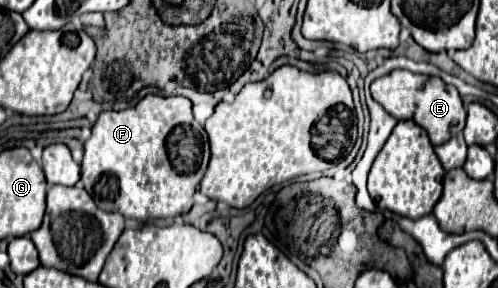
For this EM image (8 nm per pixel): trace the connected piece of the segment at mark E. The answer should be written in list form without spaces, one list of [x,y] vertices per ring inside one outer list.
[[[393,70],[391,74],[377,78],[371,84],[371,94],[397,120],[413,120],[421,128],[427,128],[427,134],[435,146],[447,142],[465,128],[467,114],[463,110],[461,96],[455,86],[445,84],[441,78],[429,78],[423,74],[413,74],[409,70]]]

